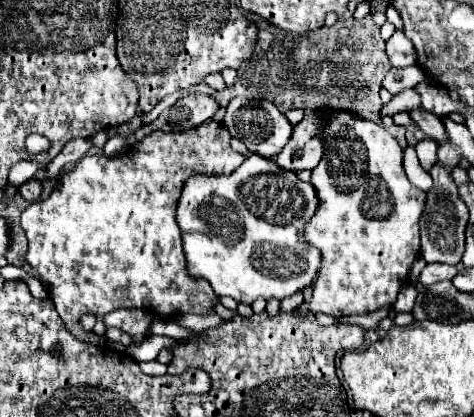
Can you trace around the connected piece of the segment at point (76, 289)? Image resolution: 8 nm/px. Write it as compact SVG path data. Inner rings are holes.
M213 120L203 122L201 126L197 126L197 130L189 130L189 132L183 132L183 134L153 132L145 140L137 142L133 146L133 150L127 150L125 154L119 154L119 156L85 156L83 160L77 162L77 166L71 172L65 172L59 178L59 186L49 194L47 200L43 200L39 204L31 204L31 206L25 208L25 212L21 214L21 228L25 230L25 236L29 240L27 262L37 270L37 274L47 284L49 296L51 296L59 316L63 318L65 326L69 326L71 334L77 334L87 344L103 345L100 337L96 334L83 332L83 328L79 326L79 316L81 314L103 316L109 310L117 310L117 308L147 308L147 310L157 310L157 314L171 316L171 318L177 316L177 314L187 314L187 312L193 312L193 314L211 314L213 312L213 304L217 302L217 296L213 294L211 286L207 282L193 282L193 278L189 278L189 274L185 274L185 256L183 256L181 232L177 230L177 220L173 218L173 202L177 202L177 194L181 192L181 182L185 178L189 178L189 174L231 174L235 168L241 166L245 156L235 152L231 148L229 140L231 140L231 136L223 128L223 124L213 122Z

